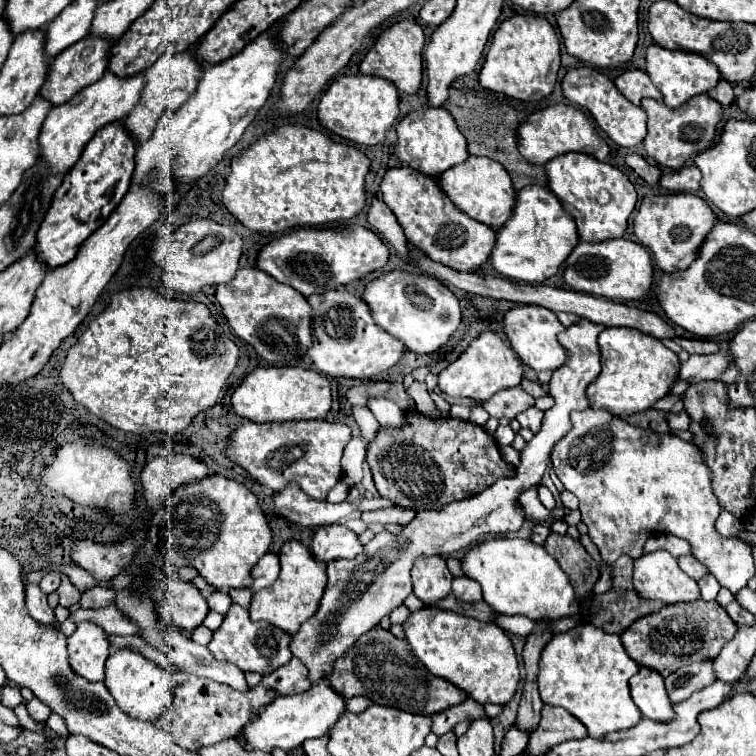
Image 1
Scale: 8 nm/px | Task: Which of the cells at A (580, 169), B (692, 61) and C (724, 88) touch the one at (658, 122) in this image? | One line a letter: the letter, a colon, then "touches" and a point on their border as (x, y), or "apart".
A: apart
B: touches (681, 104)
C: touches (715, 100)

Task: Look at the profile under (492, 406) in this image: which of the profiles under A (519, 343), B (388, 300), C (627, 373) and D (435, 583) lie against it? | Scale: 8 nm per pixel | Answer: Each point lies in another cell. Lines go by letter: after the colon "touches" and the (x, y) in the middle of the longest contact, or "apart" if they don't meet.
A: apart
B: apart
C: apart
D: apart

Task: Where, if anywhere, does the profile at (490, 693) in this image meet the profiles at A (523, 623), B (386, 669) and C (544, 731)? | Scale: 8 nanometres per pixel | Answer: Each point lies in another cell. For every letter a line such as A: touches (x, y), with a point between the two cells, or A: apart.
A: touches (501, 627)
B: touches (449, 681)
C: apart

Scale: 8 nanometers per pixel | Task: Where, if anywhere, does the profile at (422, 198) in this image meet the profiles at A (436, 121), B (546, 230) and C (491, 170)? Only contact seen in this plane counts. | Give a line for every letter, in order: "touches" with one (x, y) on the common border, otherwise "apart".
A: touches (421, 172)
B: touches (494, 246)
C: touches (461, 210)

